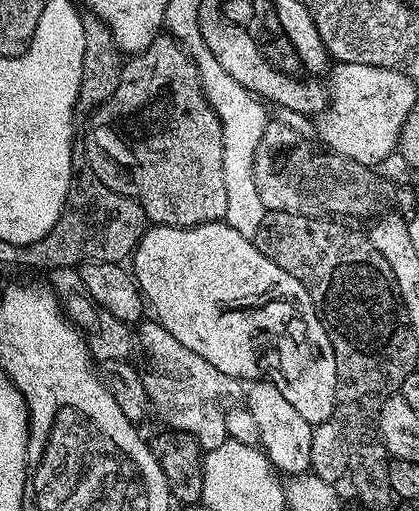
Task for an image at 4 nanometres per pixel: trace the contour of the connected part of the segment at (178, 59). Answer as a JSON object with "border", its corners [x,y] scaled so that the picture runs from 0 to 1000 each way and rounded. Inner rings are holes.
{"border":[[[387,65],[341,100],[313,106],[282,141],[277,174],[236,209],[222,211],[212,233],[232,247],[224,264],[215,262],[215,311],[224,311],[224,327],[243,335],[258,370],[305,382],[334,399],[360,438],[465,444],[537,431],[544,370],[535,370],[530,247],[473,164],[468,127],[422,76]]]}

